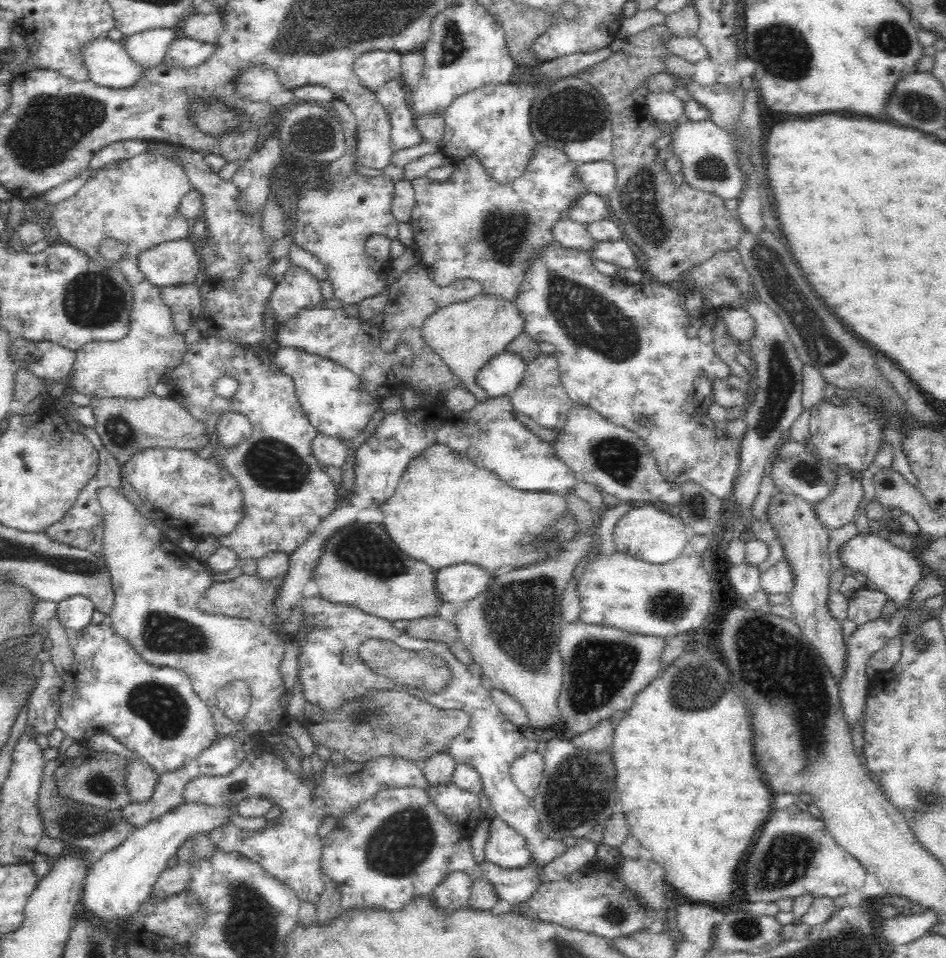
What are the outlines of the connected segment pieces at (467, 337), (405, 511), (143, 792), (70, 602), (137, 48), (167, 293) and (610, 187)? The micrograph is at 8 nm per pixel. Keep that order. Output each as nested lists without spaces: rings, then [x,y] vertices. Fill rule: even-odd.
[[[483,292],[474,298],[449,304],[431,314],[424,322],[423,338],[432,349],[442,355],[442,359],[458,375],[459,382],[464,383],[476,395],[476,402],[480,402],[488,398],[488,395],[476,380],[478,369],[525,333],[525,327],[526,317],[515,300]]]
[[[434,444],[429,446],[424,452],[418,454],[410,460],[409,465],[406,467],[403,476],[400,478],[398,486],[392,496],[389,496],[383,503],[380,512],[383,514],[381,525],[386,531],[386,534],[392,539],[392,542],[400,549],[405,552],[408,556],[415,558],[416,560],[422,561],[423,563],[429,564],[434,569],[442,569],[452,565],[470,563],[482,565],[489,569],[505,569],[513,568],[516,566],[524,566],[532,564],[534,561],[539,561],[549,557],[550,554],[554,553],[554,548],[535,548],[531,544],[531,540],[534,535],[543,531],[544,527],[551,525],[556,517],[568,510],[568,503],[564,495],[559,495],[554,492],[540,492],[540,491],[523,491],[517,488],[512,488],[508,483],[500,480],[500,478],[494,473],[484,470],[483,468],[475,467],[468,459],[464,456],[460,456],[458,453],[454,453],[446,445]]]
[[[133,760],[126,776],[126,788],[132,803],[145,803],[152,800],[159,774],[142,760]]]
[[[74,595],[57,603],[58,619],[72,633],[92,623],[95,612],[94,603],[82,595]]]
[[[172,28],[150,29],[125,36],[123,43],[132,59],[148,68],[163,61],[170,44],[178,39],[178,30]]]
[[[178,285],[161,287],[162,298],[170,304],[173,312],[174,325],[181,332],[186,332],[193,318],[199,317],[201,298],[197,285]]]
[[[612,159],[580,163],[578,173],[589,192],[596,192],[608,198],[610,192],[614,191],[617,174]]]

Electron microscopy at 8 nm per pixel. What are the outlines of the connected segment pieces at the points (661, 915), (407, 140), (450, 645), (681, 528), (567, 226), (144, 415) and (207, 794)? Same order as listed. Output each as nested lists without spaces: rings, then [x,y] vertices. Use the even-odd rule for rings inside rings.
[[[594,858],[561,879],[542,880],[525,902],[542,920],[611,941],[642,929],[659,928],[664,920],[670,918],[670,908],[665,903],[659,907],[650,906],[642,895],[626,885],[618,866],[619,863]]]
[[[402,78],[387,80],[386,84],[375,90],[375,98],[388,112],[393,152],[424,142],[424,135],[415,121],[414,109],[406,102],[407,90]]]
[[[428,616],[425,619],[412,620],[407,623],[406,633],[412,638],[440,642],[462,663],[469,665],[473,656],[467,652],[460,638],[460,631],[455,622],[446,621],[440,617]]]
[[[648,504],[634,507],[622,515],[613,529],[616,550],[652,564],[664,564],[674,560],[689,545],[690,533],[680,515],[670,515]]]
[[[570,219],[559,221],[554,228],[555,242],[564,248],[572,248],[592,255],[598,241],[592,237],[586,225]]]
[[[92,393],[89,404],[96,415],[94,429],[100,435],[102,444],[118,457],[120,465],[140,447],[174,447],[194,449],[206,440],[205,428],[176,399],[162,398],[150,393],[143,397],[130,399],[125,396],[100,396]]]
[[[252,750],[228,774],[220,776],[200,775],[189,780],[185,784],[183,800],[198,801],[203,804],[234,804],[234,802],[239,802],[247,796],[262,795],[268,797],[273,805],[279,805],[282,809],[282,814],[278,816],[278,821],[274,823],[274,826],[264,825],[258,830],[246,830],[246,828],[240,828],[240,826],[236,826],[232,822],[227,822],[210,832],[211,841],[218,848],[242,853],[246,857],[260,863],[270,876],[288,885],[297,894],[300,901],[308,900],[316,903],[323,887],[323,880],[321,879],[323,877],[321,871],[323,845],[318,835],[316,835],[316,831],[320,824],[322,824],[322,821],[327,816],[341,819],[346,812],[356,808],[360,804],[359,802],[370,798],[381,788],[400,788],[405,786],[416,786],[424,788],[424,791],[428,791],[430,797],[434,799],[434,803],[442,810],[442,813],[447,816],[450,822],[459,827],[466,828],[480,813],[479,793],[461,789],[454,781],[437,785],[430,784],[422,772],[422,764],[410,762],[409,760],[392,756],[378,757],[363,763],[345,760],[344,764],[340,767],[336,767],[333,761],[329,761],[326,762],[324,774],[316,774],[314,780],[310,781],[303,777],[298,778],[288,769],[288,766],[282,761],[280,756],[260,752],[260,750]]]

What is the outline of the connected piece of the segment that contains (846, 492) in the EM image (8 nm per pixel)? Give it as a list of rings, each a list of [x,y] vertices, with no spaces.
[[[842,474],[837,476],[836,484],[822,501],[811,504],[811,509],[823,528],[827,531],[836,530],[855,520],[854,514],[862,495],[861,480],[850,474]]]

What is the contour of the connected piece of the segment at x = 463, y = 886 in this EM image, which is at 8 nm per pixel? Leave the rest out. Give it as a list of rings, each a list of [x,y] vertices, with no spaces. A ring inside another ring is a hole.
[[[462,870],[449,872],[440,884],[430,894],[438,907],[455,909],[462,905],[468,905],[471,897],[472,877]]]

